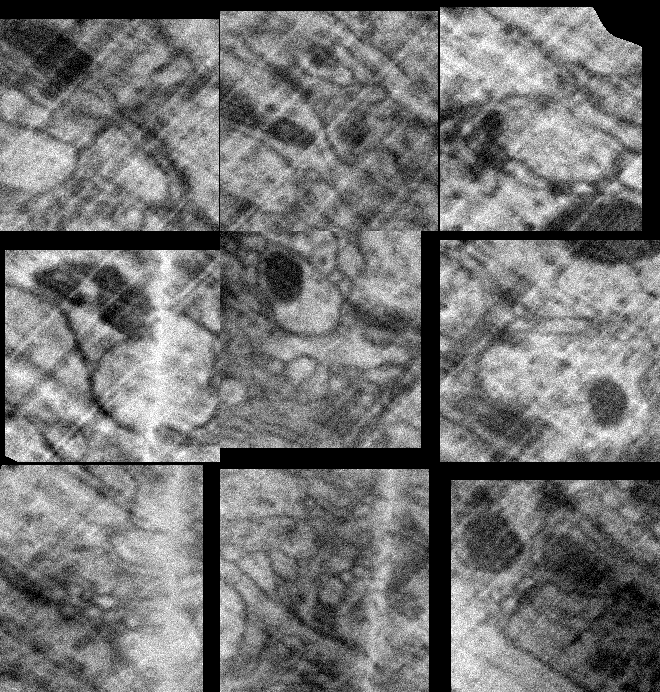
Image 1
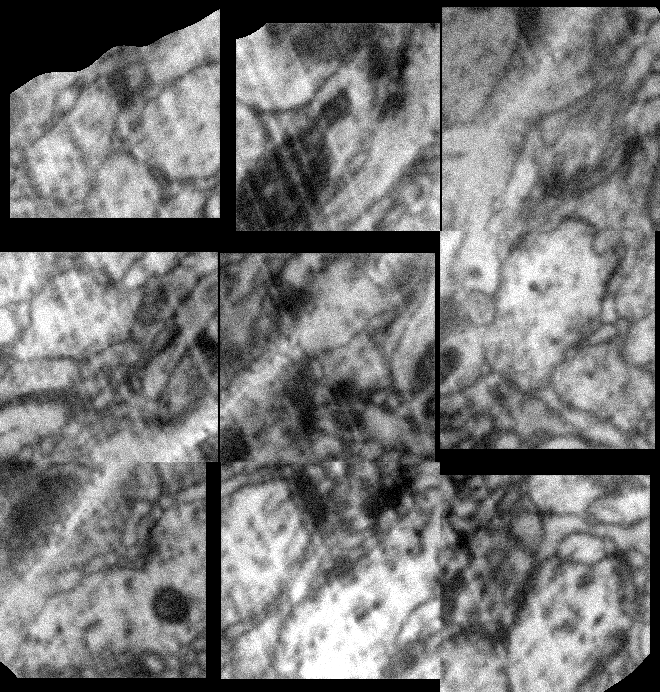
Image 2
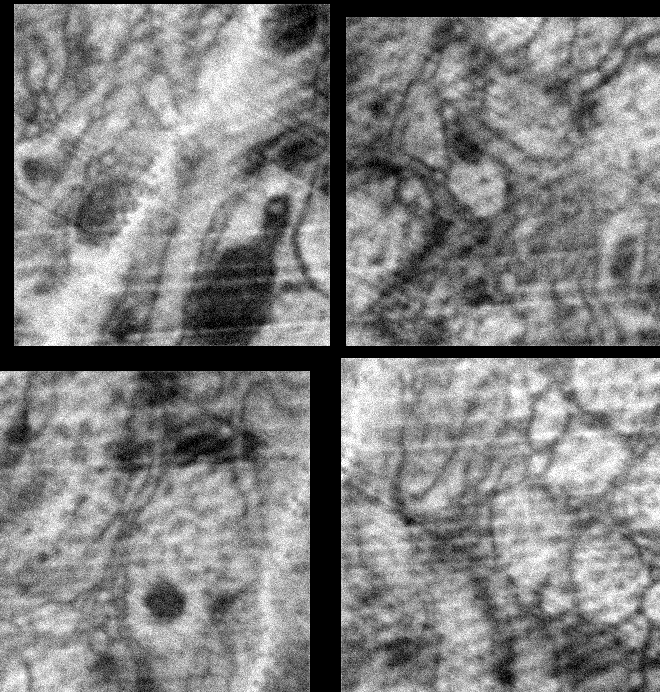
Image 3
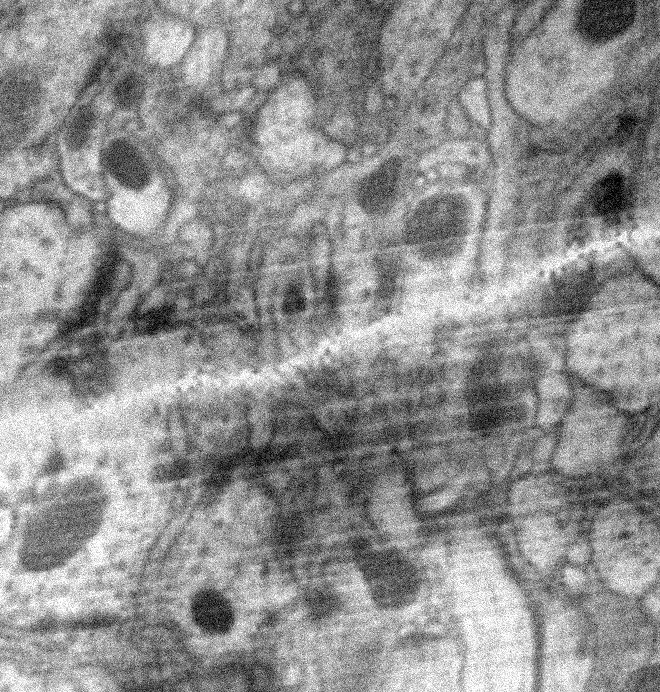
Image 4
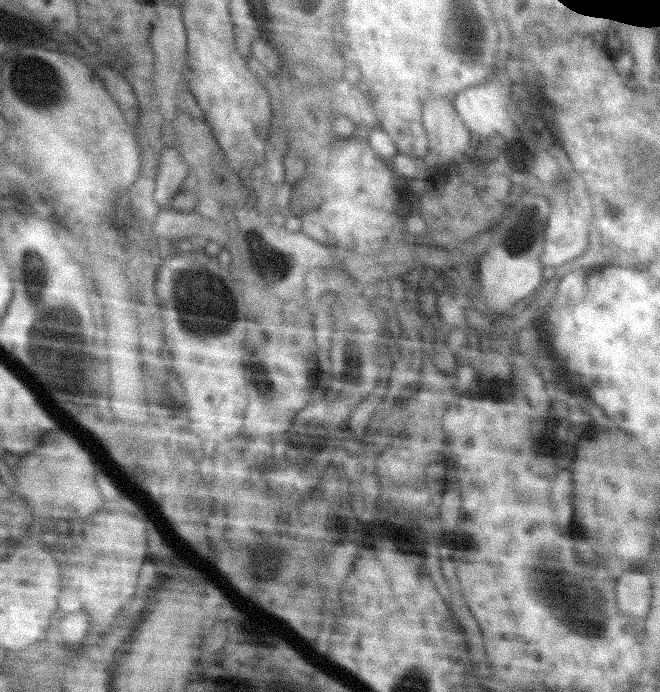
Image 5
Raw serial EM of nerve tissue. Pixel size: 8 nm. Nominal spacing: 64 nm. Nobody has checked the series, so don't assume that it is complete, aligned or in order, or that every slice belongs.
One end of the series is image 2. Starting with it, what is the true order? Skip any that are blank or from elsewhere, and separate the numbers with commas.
2, 3, 5, 4, 1

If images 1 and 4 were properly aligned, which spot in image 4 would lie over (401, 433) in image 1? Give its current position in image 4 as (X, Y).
(190, 352)

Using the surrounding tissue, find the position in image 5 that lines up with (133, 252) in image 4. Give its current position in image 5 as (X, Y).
(517, 318)

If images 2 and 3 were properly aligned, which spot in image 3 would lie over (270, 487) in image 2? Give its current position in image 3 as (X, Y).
(231, 475)

